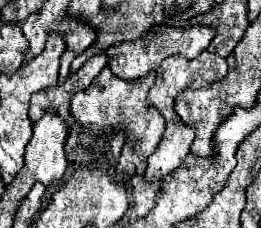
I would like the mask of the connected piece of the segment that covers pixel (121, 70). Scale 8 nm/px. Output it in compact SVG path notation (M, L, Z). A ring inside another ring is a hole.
M154 26L154 30L150 30L144 38L140 40L130 40L130 42L122 42L118 46L112 46L106 50L110 62L110 70L122 78L122 80L136 80L136 78L144 78L146 74L150 74L152 70L158 70L160 64L170 58L170 56L182 56L186 60L196 58L202 50L208 48L210 40L214 38L214 30L206 28L206 26L196 26L196 28L172 28L172 26Z

